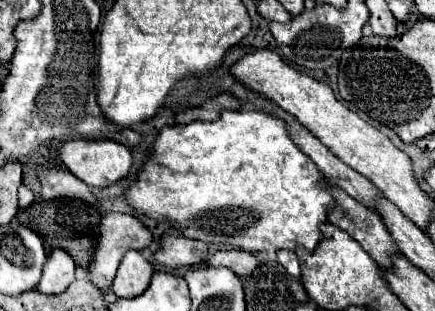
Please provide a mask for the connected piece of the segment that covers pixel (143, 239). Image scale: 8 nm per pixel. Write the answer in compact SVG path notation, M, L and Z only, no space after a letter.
M103 214L101 224L99 224L99 246L95 246L95 262L91 262L91 266L87 268L89 280L93 282L95 288L99 288L103 294L111 292L111 284L117 272L117 264L119 260L125 256L127 250L141 250L145 246L149 246L153 240L151 232L135 218L129 214Z

